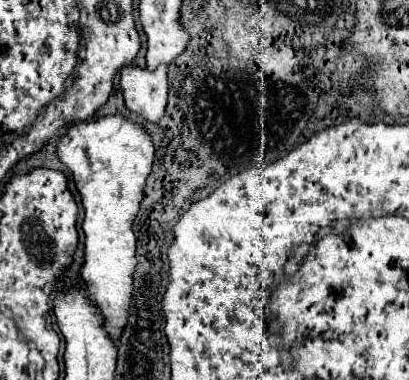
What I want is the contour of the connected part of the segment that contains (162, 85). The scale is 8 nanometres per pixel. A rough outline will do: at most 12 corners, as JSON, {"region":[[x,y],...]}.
{"region":[[167,65],[121,69],[125,105],[157,123],[167,105]]}

